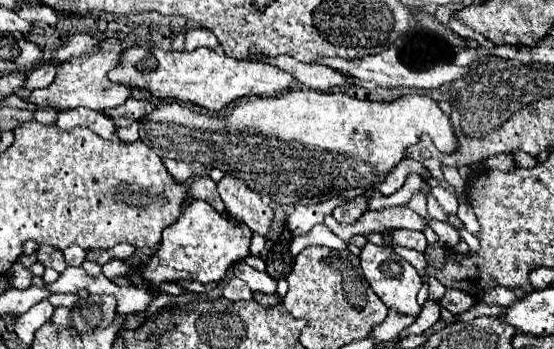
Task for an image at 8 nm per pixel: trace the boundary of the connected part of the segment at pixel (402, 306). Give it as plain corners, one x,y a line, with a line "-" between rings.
366,244
360,254
360,268
364,272
364,278
368,280
370,288
374,294
388,306
396,308
400,314
406,316
416,316
420,314
420,306
416,302
416,294
422,288
422,278
418,276
416,268
408,264
404,258
400,258
392,246
376,246
376,244

